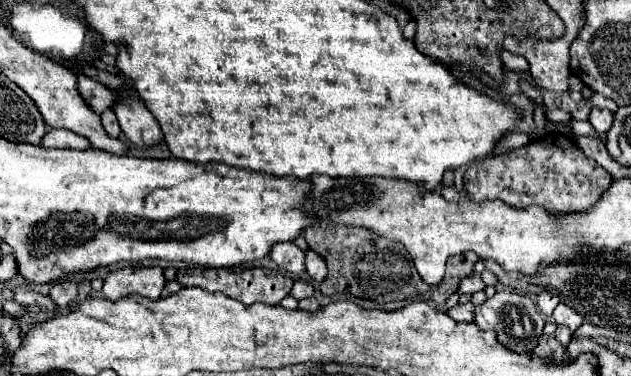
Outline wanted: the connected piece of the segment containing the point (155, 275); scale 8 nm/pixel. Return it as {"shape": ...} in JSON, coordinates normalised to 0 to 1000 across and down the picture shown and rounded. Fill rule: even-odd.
{"shape":[[[192,713],[170,729],[163,782],[173,798],[195,793],[201,782],[220,782],[236,798],[252,798],[261,761],[258,713]]]}

